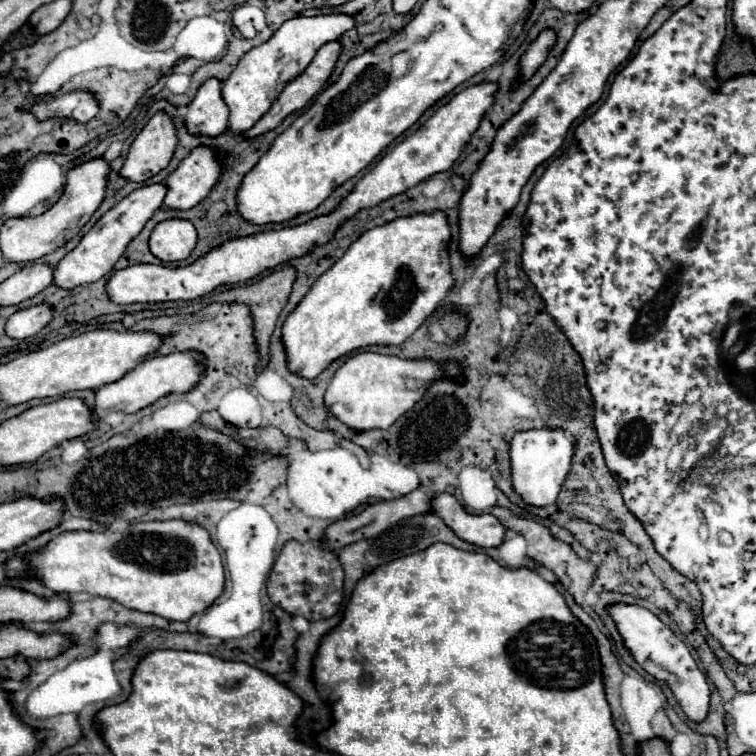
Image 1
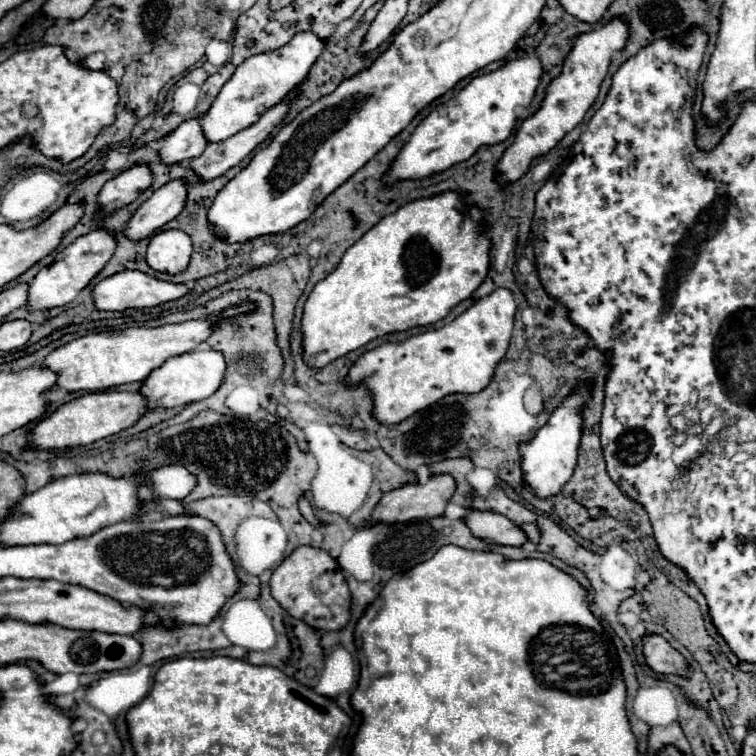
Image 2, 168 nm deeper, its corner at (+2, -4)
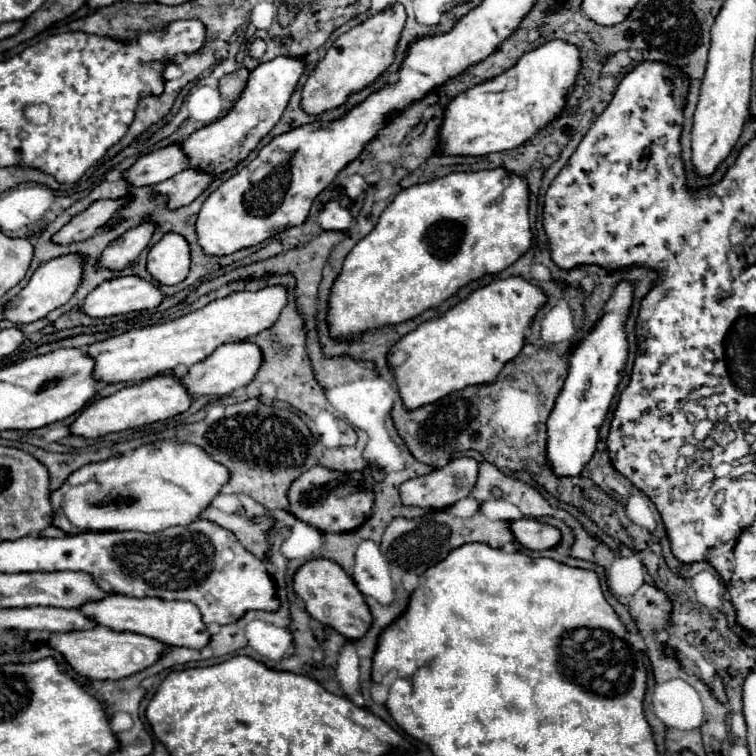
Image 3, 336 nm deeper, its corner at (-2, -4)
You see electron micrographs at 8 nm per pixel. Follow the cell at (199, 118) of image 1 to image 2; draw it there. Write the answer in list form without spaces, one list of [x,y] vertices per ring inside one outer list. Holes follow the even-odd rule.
[[[188,118],[174,132],[168,134],[164,146],[160,148],[160,156],[166,164],[192,160],[204,152],[206,144],[208,140],[206,136],[202,136],[200,118]]]

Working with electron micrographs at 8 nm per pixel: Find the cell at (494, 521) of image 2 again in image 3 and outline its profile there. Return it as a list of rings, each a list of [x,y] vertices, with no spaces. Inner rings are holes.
[[[532,518],[514,520],[510,524],[512,524],[512,532],[518,544],[530,550],[548,550],[548,548],[554,548],[562,540],[562,534],[556,526],[542,524]]]

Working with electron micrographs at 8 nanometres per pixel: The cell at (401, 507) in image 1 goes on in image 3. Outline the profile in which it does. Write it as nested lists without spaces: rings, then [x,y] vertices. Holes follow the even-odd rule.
[[[460,456],[450,460],[444,468],[436,468],[426,476],[408,480],[400,486],[400,494],[402,494],[402,504],[406,506],[420,506],[420,508],[448,508],[454,502],[470,496],[474,484],[478,480],[478,462],[474,458],[468,456]]]

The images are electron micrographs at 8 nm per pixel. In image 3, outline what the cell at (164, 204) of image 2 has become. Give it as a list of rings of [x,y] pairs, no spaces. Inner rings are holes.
[[[144,222],[136,228],[130,228],[118,240],[114,240],[106,246],[106,250],[98,258],[98,264],[102,264],[102,268],[110,268],[112,272],[130,268],[130,264],[134,264],[134,260],[140,256],[140,252],[148,246],[152,234],[154,234],[152,222]]]

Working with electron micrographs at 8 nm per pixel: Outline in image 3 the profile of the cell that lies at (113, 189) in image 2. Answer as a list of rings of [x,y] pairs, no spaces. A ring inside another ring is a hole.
[[[98,200],[92,206],[88,206],[82,214],[74,216],[68,224],[64,224],[54,236],[54,244],[72,244],[72,242],[84,242],[92,238],[116,212],[120,206],[124,206],[126,200]]]

